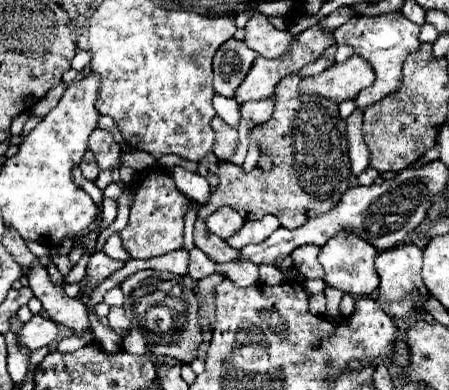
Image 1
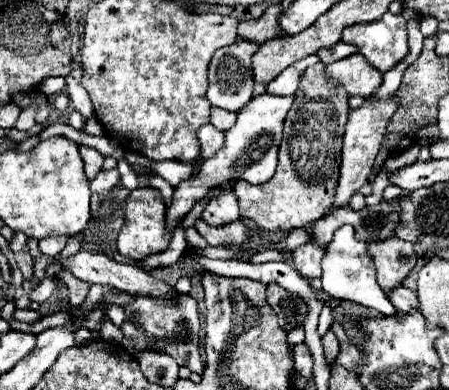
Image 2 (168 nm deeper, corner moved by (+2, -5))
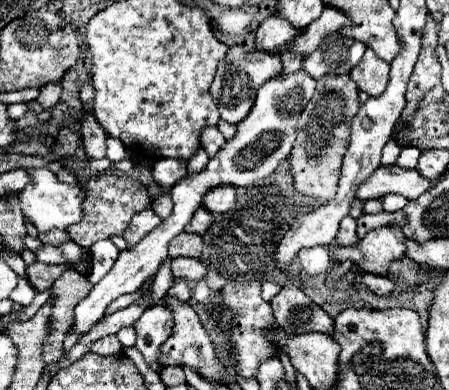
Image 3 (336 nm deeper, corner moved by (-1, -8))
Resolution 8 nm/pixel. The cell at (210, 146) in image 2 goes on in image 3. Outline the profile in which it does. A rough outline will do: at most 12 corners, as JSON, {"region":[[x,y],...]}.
{"region":[[216,126],[202,130],[202,146],[216,156],[224,146],[224,136]]}

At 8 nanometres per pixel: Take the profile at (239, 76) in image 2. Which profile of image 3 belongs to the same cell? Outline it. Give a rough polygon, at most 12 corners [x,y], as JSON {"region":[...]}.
{"region":[[232,46],[212,96],[220,118],[240,124],[256,90],[282,72],[280,56]]}

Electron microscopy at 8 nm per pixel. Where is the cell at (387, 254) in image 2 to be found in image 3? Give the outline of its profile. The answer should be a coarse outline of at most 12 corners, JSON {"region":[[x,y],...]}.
{"region":[[376,228],[360,248],[338,248],[338,260],[386,276],[404,256],[400,228]]}

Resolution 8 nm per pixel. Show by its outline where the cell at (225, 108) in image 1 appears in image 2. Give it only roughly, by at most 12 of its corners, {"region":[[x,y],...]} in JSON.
{"region":[[211,109],[211,125],[229,131],[237,121],[235,113]]}

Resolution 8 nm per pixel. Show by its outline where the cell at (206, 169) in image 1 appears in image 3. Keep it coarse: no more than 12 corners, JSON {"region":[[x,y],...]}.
{"region":[[180,232],[168,254],[198,258],[202,252],[202,236]]}

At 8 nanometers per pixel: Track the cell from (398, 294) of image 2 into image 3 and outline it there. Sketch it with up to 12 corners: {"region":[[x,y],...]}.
{"region":[[364,274],[364,286],[378,296],[390,296],[394,282]]}

